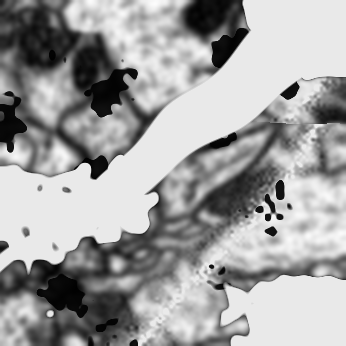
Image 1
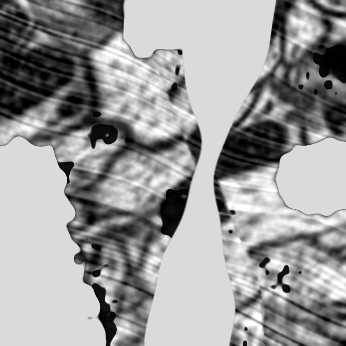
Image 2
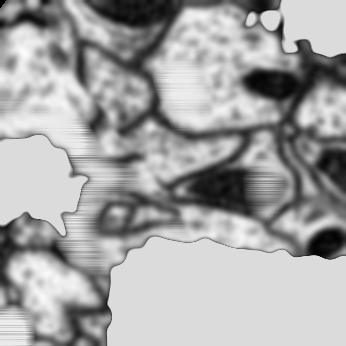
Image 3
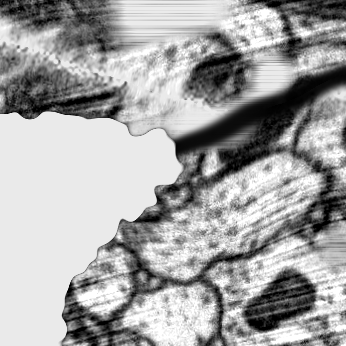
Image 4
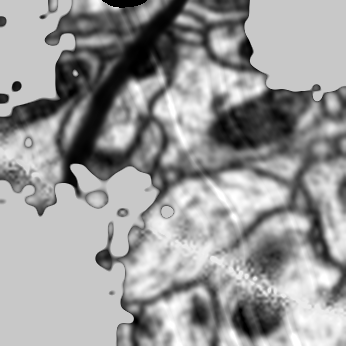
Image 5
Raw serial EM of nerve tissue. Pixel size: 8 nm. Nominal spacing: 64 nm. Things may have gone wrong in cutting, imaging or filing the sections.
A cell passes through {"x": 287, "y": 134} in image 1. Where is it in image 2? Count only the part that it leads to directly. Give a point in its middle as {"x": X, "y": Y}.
{"x": 280, "y": 75}

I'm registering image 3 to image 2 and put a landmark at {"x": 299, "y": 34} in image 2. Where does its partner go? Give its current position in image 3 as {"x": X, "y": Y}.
{"x": 322, "y": 125}

